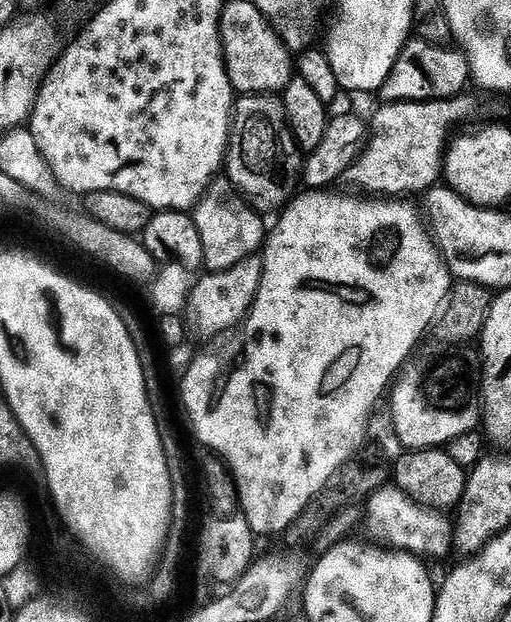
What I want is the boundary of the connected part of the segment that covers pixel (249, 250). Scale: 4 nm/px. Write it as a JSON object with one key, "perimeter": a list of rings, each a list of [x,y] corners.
{"perimeter":[[[228,178],[214,180],[191,215],[195,226],[199,226],[199,238],[203,238],[204,267],[209,272],[231,270],[262,251],[267,235],[262,213],[251,207]]]}

